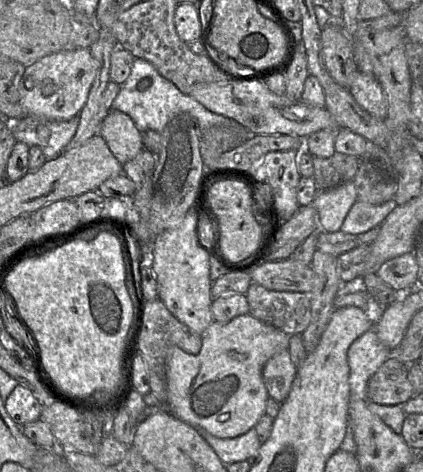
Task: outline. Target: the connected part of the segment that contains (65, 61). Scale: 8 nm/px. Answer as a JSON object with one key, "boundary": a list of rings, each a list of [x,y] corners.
{"boundary":[[[75,48],[47,55],[25,68],[19,93],[27,116],[66,121],[79,115],[96,75],[89,48]]]}

